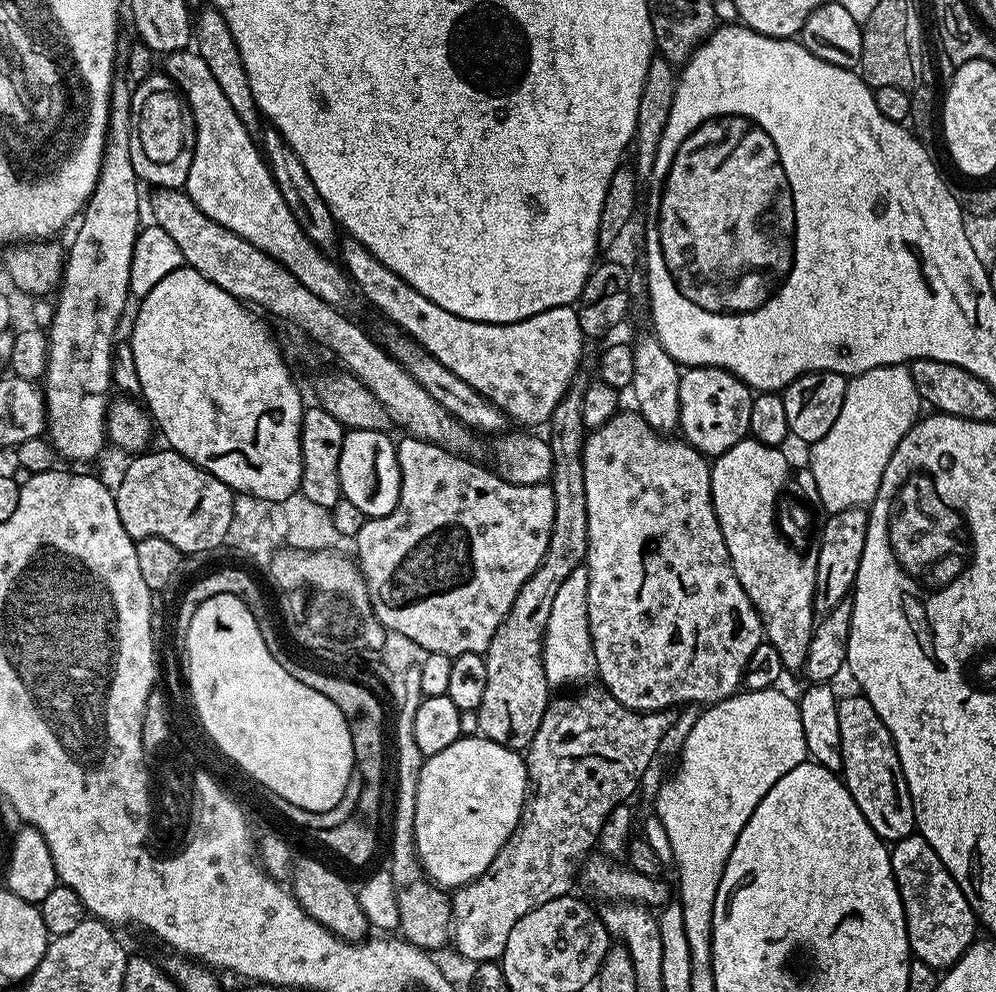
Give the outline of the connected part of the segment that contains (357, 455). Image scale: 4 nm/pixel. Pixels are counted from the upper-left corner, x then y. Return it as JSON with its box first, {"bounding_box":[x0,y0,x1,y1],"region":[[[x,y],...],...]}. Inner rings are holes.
{"bounding_box":[339,430,400,517],"region":[[[351,430],[345,435],[339,458],[339,484],[343,499],[362,510],[365,517],[384,517],[398,506],[400,497],[400,467],[396,444],[385,431]]]}

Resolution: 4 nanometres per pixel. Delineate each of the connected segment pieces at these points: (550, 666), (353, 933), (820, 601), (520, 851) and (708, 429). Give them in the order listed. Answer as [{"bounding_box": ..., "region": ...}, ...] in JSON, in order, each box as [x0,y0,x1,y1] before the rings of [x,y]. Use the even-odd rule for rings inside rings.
[{"bounding_box":[544,566,596,689],"region":[[[581,566],[562,582],[554,607],[550,610],[550,622],[544,627],[544,673],[553,689],[564,688],[567,684],[580,684],[593,679],[596,659],[592,653],[592,639],[586,610],[588,593],[588,569]]]},{"bounding_box":[290,858,370,943],"region":[[[306,858],[300,859],[293,865],[290,877],[290,891],[296,901],[312,918],[320,925],[340,936],[348,943],[363,941],[370,930],[367,916],[361,908],[355,889],[332,869],[318,860]]]},{"bounding_box":[815,508,868,613],"region":[[[847,508],[831,513],[821,525],[819,535],[818,570],[815,572],[815,606],[817,613],[829,612],[838,602],[847,599],[855,587],[862,549],[866,542],[868,513],[864,508]]]},{"bounding_box":[450,694,673,962],"region":[[[607,694],[599,695],[568,696],[565,700],[553,699],[549,703],[548,709],[544,712],[542,722],[538,726],[538,734],[534,734],[531,744],[526,749],[528,786],[530,789],[530,795],[526,800],[526,818],[521,819],[519,829],[513,832],[510,839],[502,846],[502,850],[498,850],[494,862],[490,862],[488,869],[477,880],[472,880],[469,884],[459,889],[451,901],[452,925],[450,940],[452,944],[456,943],[457,954],[465,956],[466,959],[472,960],[471,962],[499,961],[500,957],[504,955],[506,938],[510,938],[510,930],[514,930],[514,922],[518,922],[518,918],[530,914],[530,910],[534,910],[554,898],[569,895],[571,888],[568,887],[571,886],[572,879],[577,879],[578,873],[581,871],[582,861],[597,847],[600,831],[602,830],[603,823],[606,822],[607,815],[619,804],[632,800],[631,796],[635,794],[636,787],[640,784],[640,779],[647,774],[648,767],[651,766],[652,759],[655,758],[656,751],[659,750],[660,743],[664,740],[664,735],[672,728],[673,713],[671,711],[636,712],[633,708],[622,706],[613,696]]]},{"bounding_box":[678,367,753,458],"region":[[[685,367],[680,373],[678,386],[678,402],[680,403],[679,431],[684,431],[683,439],[691,444],[698,452],[709,458],[720,456],[730,446],[749,435],[750,406],[752,405],[753,389],[746,382],[739,380],[734,373],[724,368],[689,368]]]}]

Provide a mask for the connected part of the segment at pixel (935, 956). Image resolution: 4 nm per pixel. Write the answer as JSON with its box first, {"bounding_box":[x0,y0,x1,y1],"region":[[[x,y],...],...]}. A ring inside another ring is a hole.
{"bounding_box":[890,834,978,966],"region":[[[919,834],[895,841],[891,845],[890,855],[892,873],[904,903],[911,951],[917,957],[926,958],[933,966],[955,964],[974,942],[978,929],[976,914],[962,894],[958,882],[954,882],[930,842],[926,842]]]}

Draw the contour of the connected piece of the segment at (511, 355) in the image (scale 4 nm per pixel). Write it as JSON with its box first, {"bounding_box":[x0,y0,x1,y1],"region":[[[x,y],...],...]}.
{"bounding_box":[338,236,586,424],"region":[[[346,236],[338,244],[340,262],[351,277],[357,291],[374,306],[392,325],[405,336],[417,340],[446,370],[458,374],[462,382],[474,386],[478,394],[485,396],[494,406],[506,413],[509,421],[520,424],[544,424],[552,419],[558,402],[573,387],[576,371],[580,368],[580,359],[584,356],[586,337],[579,328],[579,314],[575,307],[563,304],[550,310],[542,310],[542,314],[534,314],[525,320],[513,324],[487,324],[477,320],[467,320],[458,314],[450,314],[450,310],[442,310],[430,298],[426,298],[410,282],[406,282],[390,266],[377,259],[372,252],[366,250],[356,239]]]}

